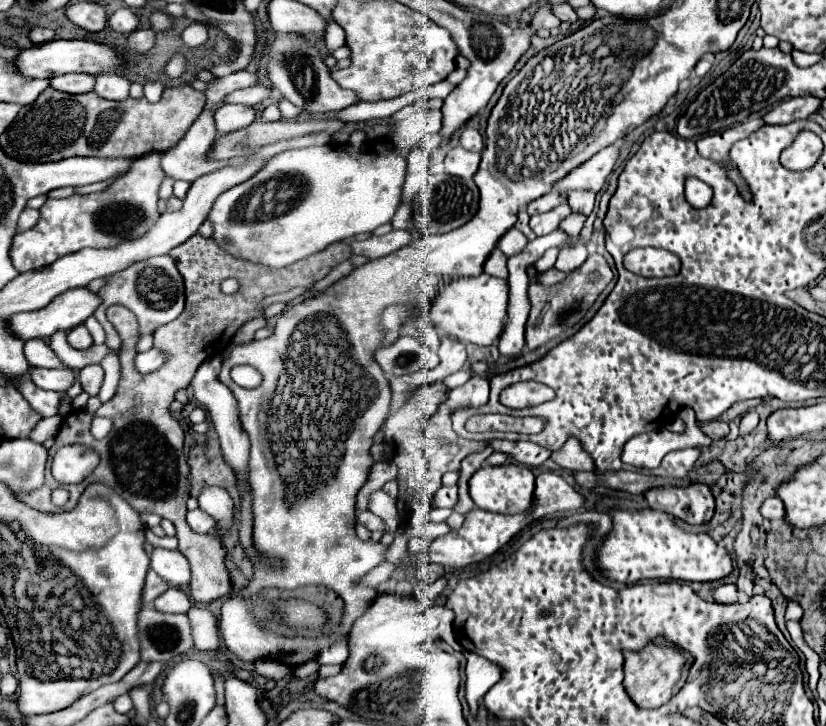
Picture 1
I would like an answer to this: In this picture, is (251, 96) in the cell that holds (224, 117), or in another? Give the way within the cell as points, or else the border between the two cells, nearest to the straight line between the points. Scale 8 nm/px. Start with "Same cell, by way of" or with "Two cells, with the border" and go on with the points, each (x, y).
Two cells, with the border (221, 105), (234, 103), (253, 106)

